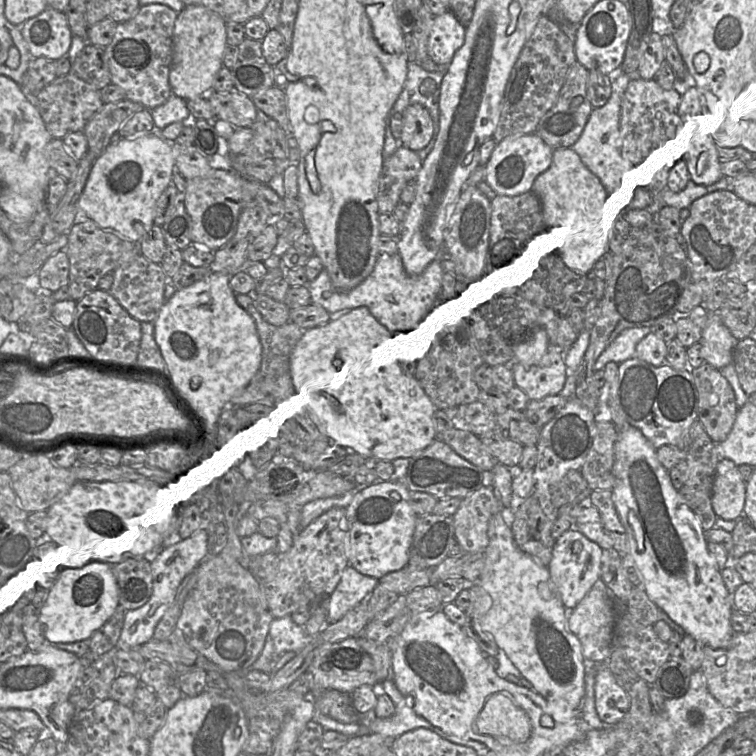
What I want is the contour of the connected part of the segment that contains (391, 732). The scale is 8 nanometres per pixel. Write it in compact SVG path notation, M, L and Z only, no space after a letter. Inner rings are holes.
M392 678L383 680L382 686L383 692L393 701L395 712L390 717L376 717L369 721L368 728L371 733L396 739L407 731L422 727L433 730L445 738L445 733L441 729L431 725L415 712L412 698L404 696L398 690Z

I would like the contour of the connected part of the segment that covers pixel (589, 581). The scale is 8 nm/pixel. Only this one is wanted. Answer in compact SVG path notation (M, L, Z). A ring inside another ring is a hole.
M574 528L568 529L555 540L547 569L567 610L574 608L601 578L601 556L601 547Z

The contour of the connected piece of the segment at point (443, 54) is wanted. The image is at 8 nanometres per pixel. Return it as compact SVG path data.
M449 10L433 17L428 42L429 57L437 64L448 66L465 42L466 28Z

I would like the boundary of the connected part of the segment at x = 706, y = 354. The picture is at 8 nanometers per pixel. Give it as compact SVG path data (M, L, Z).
M707 312L700 341L701 354L708 364L721 370L732 363L737 339L722 323L718 312Z

